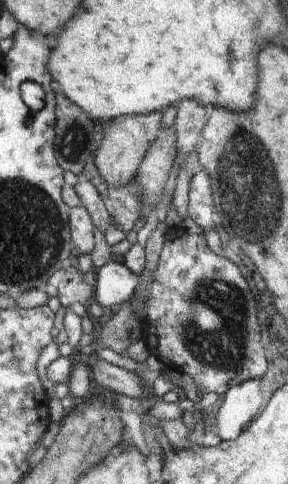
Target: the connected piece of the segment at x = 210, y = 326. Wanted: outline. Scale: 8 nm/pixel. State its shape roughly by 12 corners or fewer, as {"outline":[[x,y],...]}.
{"outline":[[166,232],[139,318],[203,394],[267,372],[252,291]]}

